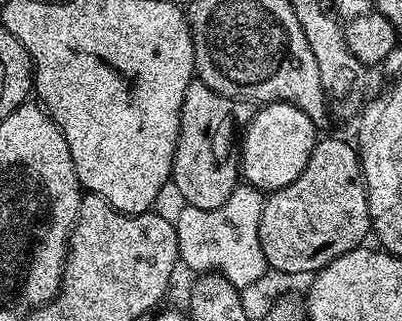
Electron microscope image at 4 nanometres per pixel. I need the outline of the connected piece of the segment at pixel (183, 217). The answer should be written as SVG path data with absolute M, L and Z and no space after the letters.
M241 182L231 198L227 198L227 202L215 210L182 207L182 212L175 216L180 263L184 267L186 264L193 274L218 272L238 290L246 290L252 284L259 283L261 275L267 272L263 246L259 246L259 218L264 205L265 196L261 189Z

